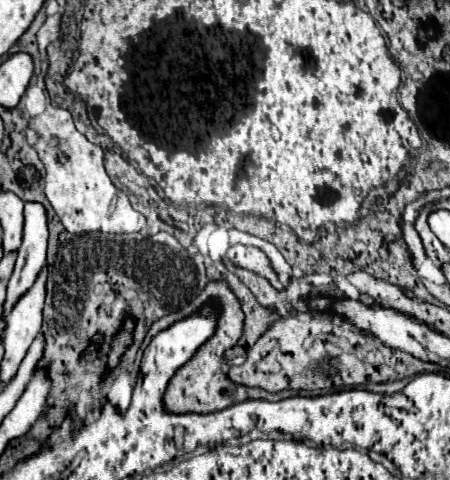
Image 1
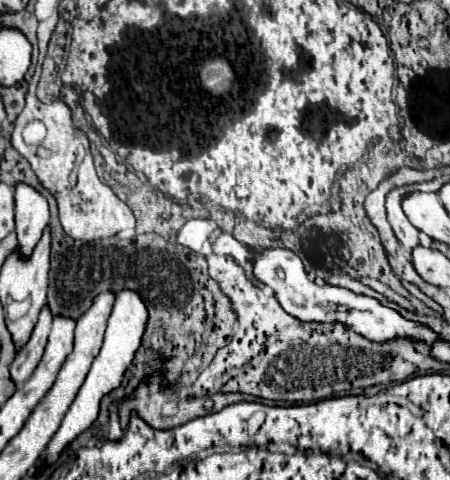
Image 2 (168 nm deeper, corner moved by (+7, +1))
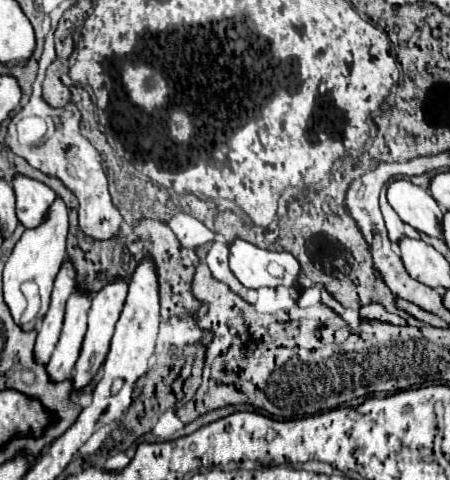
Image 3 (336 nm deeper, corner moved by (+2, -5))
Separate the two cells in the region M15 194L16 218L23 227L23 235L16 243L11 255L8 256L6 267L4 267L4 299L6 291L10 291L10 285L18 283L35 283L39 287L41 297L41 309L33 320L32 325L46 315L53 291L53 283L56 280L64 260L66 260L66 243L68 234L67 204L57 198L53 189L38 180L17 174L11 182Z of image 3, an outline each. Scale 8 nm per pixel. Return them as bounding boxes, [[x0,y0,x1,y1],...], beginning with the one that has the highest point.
[[11,174,57,229],[4,198,68,326]]

